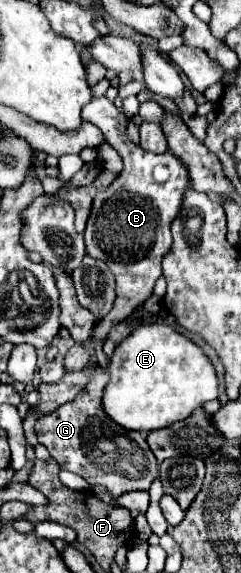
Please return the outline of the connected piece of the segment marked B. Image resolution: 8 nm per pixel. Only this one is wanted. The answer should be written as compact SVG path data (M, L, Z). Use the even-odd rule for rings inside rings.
M136 95L124 99L122 109L118 109L106 97L92 99L82 109L82 119L100 127L106 141L120 153L124 169L110 187L106 187L94 197L92 213L88 217L84 231L86 253L90 253L94 259L106 261L116 277L116 303L112 311L94 325L92 341L88 345L76 343L66 353L64 363L68 371L78 371L86 367L86 363L94 357L94 343L98 343L98 339L104 341L114 325L130 317L152 295L154 283L162 277L162 259L172 247L170 225L182 209L186 191L192 189L186 165L172 151L166 151L162 155L146 153L140 147L134 147L130 141L126 141L128 122L137 114Z

